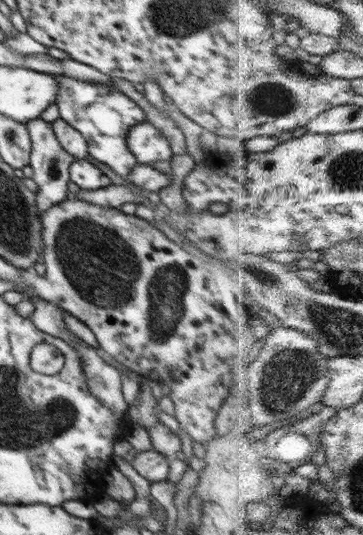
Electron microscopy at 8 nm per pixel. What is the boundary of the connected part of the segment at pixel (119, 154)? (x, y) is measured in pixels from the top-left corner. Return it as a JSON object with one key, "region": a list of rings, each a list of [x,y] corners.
{"region":[[[54,74],[54,77],[60,83],[58,98],[55,102],[60,118],[86,139],[88,154],[94,160],[106,164],[120,178],[128,179],[132,168],[139,164],[128,148],[128,131],[134,125],[147,120],[144,110],[116,87],[110,88],[104,84],[94,84],[94,82],[86,82],[86,80],[78,80],[62,74]]]}

